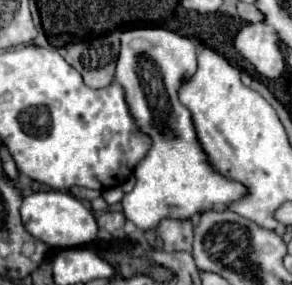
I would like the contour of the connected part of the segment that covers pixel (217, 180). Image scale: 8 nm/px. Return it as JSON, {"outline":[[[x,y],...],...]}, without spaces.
{"outline":[[[135,28],[135,30],[125,30],[120,36],[115,82],[125,90],[125,102],[129,106],[129,114],[133,116],[137,130],[151,138],[149,152],[135,166],[135,188],[129,194],[125,194],[121,202],[125,218],[129,218],[141,230],[155,230],[159,222],[165,218],[189,220],[195,214],[203,212],[225,212],[229,204],[247,196],[245,184],[223,176],[211,166],[197,138],[191,112],[177,98],[183,80],[191,78],[197,70],[197,52],[199,52],[197,40],[179,36],[165,28]]]}

